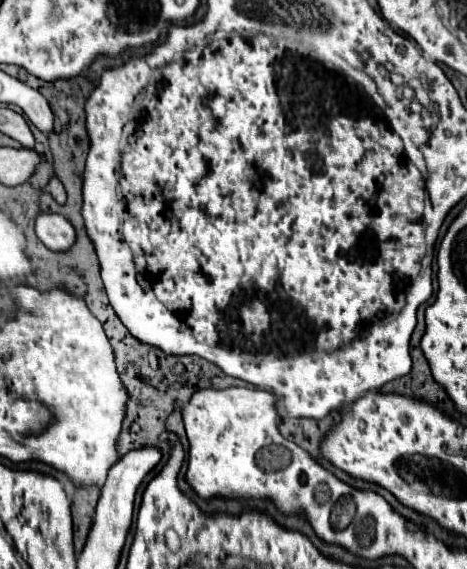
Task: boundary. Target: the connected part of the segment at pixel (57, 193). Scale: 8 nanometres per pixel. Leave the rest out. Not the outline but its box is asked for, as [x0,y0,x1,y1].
[47,178,67,204]

